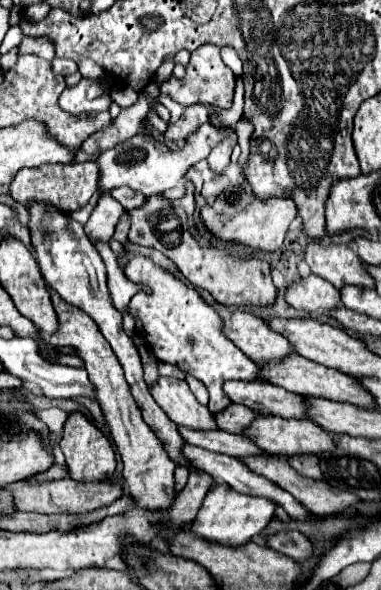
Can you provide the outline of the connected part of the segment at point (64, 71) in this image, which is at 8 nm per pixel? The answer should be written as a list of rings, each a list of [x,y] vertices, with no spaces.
[[[55,57],[53,59],[53,71],[59,73],[59,75],[69,75],[69,73],[77,71],[77,63],[71,61],[71,59],[59,59],[59,57]]]

